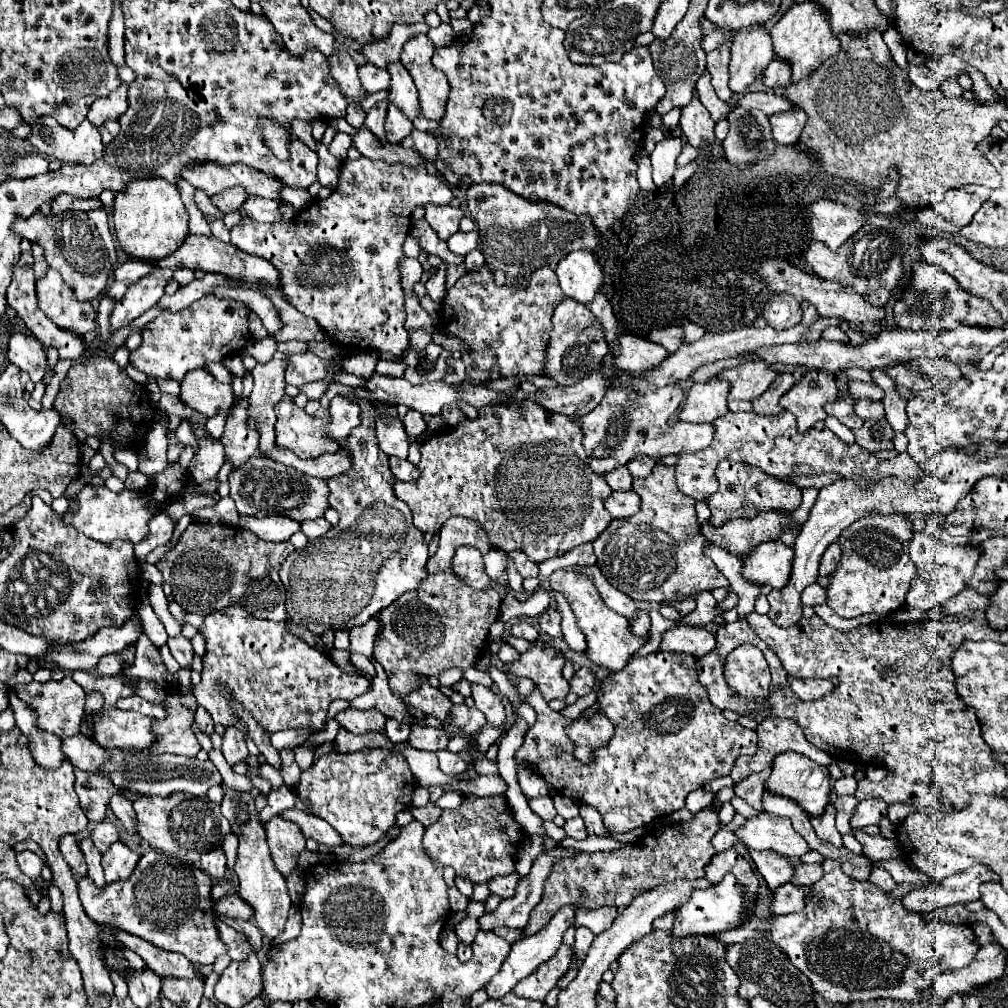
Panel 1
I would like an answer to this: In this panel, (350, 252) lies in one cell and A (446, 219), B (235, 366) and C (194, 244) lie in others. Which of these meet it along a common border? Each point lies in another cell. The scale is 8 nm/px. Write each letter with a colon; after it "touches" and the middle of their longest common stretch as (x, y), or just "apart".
A: touches (436, 204)
B: apart
C: touches (261, 257)

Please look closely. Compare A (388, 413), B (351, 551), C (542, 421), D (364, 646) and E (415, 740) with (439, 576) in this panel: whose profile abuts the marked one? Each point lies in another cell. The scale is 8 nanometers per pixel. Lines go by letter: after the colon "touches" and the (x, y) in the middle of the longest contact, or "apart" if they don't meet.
A: apart
B: touches (407, 591)
C: touches (471, 519)
D: touches (374, 635)
E: apart

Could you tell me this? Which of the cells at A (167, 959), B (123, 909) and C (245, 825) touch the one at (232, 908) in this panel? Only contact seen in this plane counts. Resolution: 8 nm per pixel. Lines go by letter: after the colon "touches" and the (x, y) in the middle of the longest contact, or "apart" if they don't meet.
A: apart
B: touches (211, 907)
C: touches (245, 903)

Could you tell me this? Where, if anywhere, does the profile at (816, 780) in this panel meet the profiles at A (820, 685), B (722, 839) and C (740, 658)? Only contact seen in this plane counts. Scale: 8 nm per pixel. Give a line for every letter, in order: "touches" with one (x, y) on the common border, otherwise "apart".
A: apart
B: apart
C: apart

